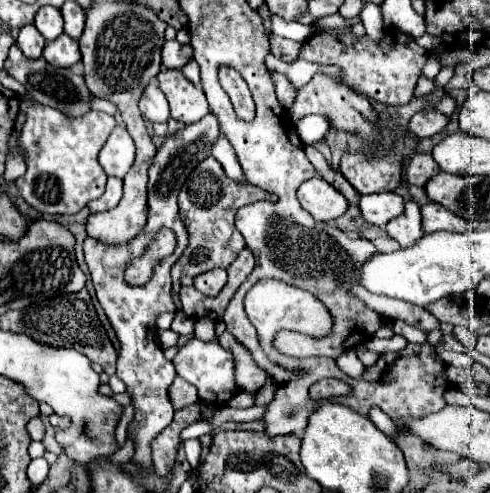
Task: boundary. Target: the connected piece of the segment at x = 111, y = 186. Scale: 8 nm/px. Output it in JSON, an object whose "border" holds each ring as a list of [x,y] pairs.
{"border":[[[108,178],[108,182],[106,182],[106,192],[104,192],[100,198],[96,198],[96,200],[92,200],[92,202],[88,204],[90,214],[106,212],[106,210],[118,206],[120,198],[122,198],[122,180],[120,180],[120,178]]]}

